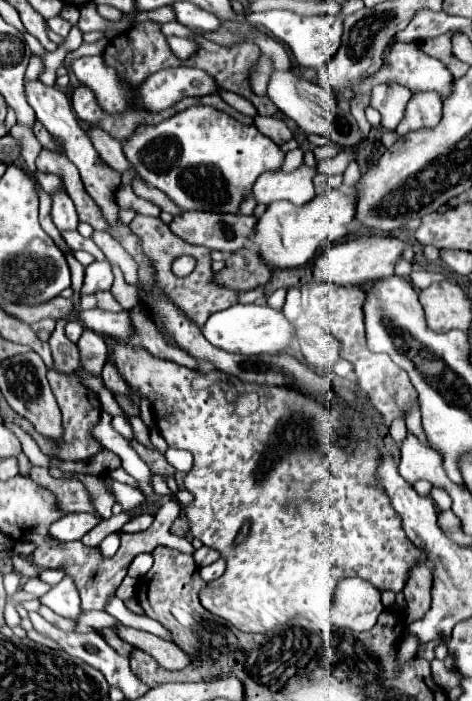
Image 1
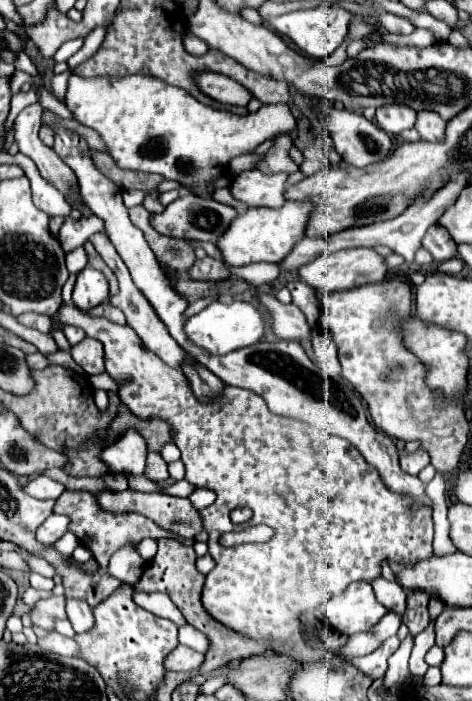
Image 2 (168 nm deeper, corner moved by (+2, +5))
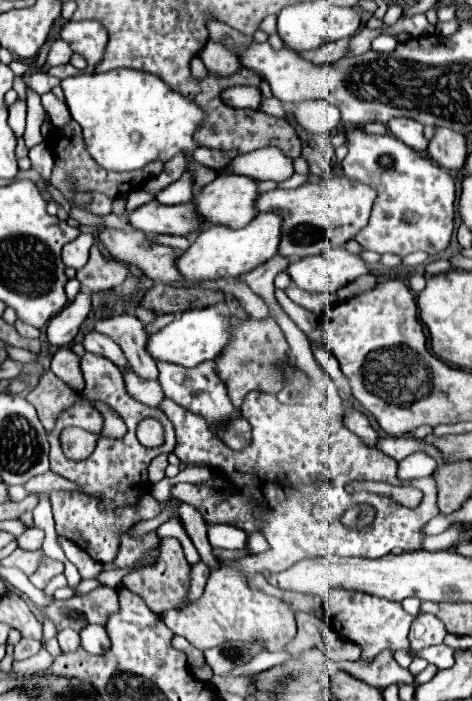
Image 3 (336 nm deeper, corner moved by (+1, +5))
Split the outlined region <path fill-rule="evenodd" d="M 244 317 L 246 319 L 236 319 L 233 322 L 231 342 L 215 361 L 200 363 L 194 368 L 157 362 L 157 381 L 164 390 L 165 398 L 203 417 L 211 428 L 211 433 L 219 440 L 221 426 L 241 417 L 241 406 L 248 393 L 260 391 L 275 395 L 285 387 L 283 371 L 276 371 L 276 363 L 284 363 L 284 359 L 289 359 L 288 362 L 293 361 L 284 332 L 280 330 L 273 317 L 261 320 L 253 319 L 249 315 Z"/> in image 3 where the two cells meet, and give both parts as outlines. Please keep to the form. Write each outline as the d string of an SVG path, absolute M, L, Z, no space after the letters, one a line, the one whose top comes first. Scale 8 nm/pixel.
M252 316L232 324L231 342L225 347L219 358L215 359L215 370L218 378L225 384L230 402L236 408L241 408L246 395L251 391L260 391L271 395L277 394L285 387L283 371L276 371L276 363L284 363L284 359L293 361L290 346L284 332L273 317L256 320Z
M214 361L200 363L194 368L181 367L174 365L174 363L157 362L157 368L159 369L157 381L160 382L160 386L164 390L165 398L172 400L183 409L203 417L208 427L211 428L211 433L219 440L221 440L219 435L221 426L241 417L241 408L232 405L225 384L216 375Z

